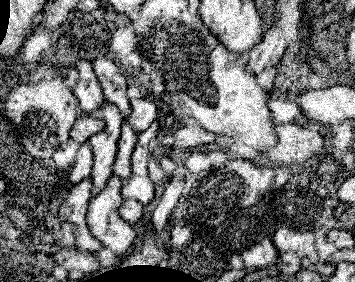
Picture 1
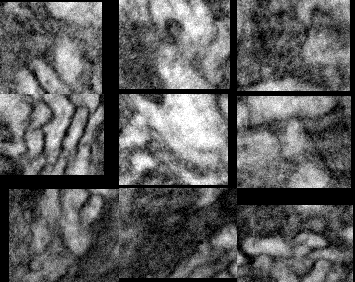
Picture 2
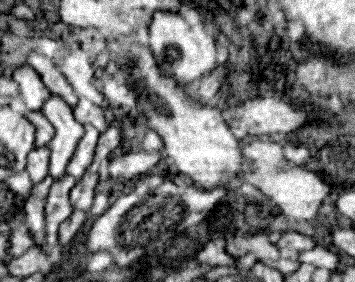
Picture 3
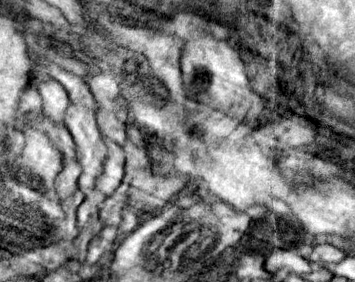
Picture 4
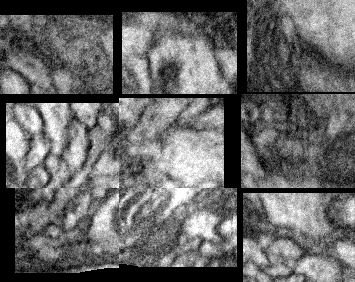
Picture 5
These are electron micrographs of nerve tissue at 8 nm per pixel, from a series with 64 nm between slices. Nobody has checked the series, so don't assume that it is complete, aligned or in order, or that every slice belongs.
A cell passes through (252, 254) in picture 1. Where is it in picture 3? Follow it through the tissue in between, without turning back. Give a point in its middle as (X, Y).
(214, 254)

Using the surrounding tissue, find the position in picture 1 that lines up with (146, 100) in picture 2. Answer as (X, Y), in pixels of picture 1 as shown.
(202, 105)

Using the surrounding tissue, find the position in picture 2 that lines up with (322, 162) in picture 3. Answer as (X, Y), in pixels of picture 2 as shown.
(327, 147)

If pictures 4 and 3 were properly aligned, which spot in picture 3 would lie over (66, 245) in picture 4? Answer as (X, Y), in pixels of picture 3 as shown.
(35, 228)

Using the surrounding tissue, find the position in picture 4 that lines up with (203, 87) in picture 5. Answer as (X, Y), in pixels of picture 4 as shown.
(235, 99)

